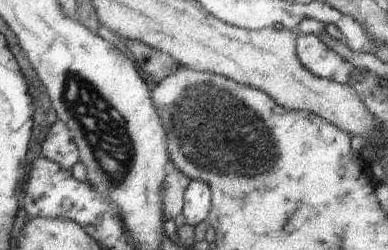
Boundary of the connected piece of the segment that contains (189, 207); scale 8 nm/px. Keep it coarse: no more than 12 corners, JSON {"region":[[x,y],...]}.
{"region":[[191,180],[183,192],[185,224],[205,222],[211,210],[207,182]]}

